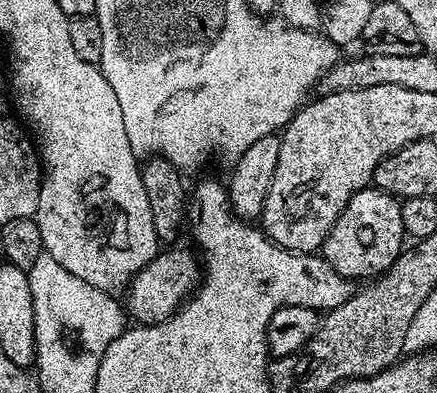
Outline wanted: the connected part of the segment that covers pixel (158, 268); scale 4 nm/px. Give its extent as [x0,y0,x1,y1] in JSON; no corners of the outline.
[125,248,201,324]

